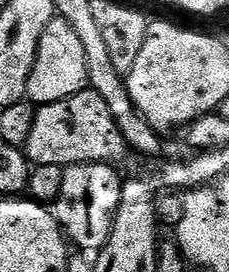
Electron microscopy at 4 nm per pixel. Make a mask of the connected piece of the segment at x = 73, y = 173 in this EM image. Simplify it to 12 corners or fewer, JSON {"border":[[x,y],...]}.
{"border":[[70,165],[54,216],[77,250],[112,233],[122,177]]}

